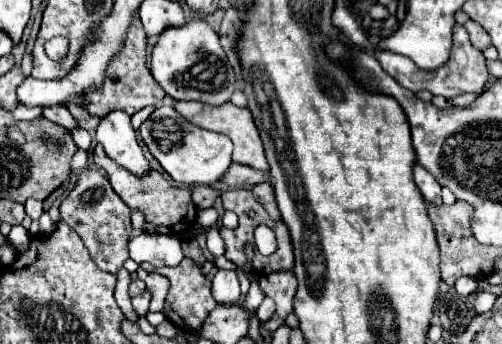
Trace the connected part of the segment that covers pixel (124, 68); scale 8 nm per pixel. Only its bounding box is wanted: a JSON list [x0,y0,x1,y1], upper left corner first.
[79,18,167,118]

